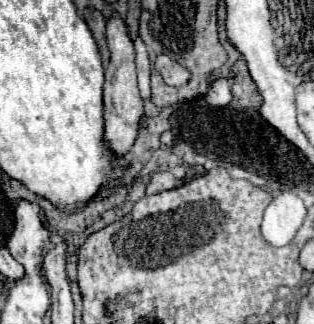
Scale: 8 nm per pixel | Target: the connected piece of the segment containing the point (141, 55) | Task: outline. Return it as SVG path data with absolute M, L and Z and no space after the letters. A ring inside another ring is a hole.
M136 36L134 40L136 46L136 68L138 68L138 88L142 98L150 98L150 62L148 62L148 52L146 44Z

